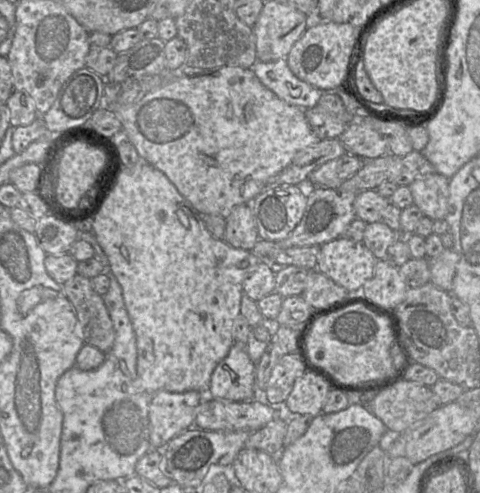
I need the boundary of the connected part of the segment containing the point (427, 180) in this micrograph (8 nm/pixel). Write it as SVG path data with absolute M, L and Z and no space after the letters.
M438 172L417 177L409 185L413 204L433 220L445 219L448 213L449 181Z

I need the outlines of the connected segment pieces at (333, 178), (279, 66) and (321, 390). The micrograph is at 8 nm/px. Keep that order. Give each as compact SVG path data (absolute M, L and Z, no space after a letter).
M345 153L313 170L307 180L316 187L338 188L345 180L356 174L363 165L364 159Z
M287 58L256 61L251 69L263 85L288 104L310 109L323 94L319 88L299 79L289 68Z
M304 372L295 380L284 403L284 411L287 415L316 417L322 413L329 391L328 383L321 376Z

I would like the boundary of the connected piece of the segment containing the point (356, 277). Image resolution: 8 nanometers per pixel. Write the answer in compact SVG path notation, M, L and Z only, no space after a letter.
M341 236L320 246L317 269L355 295L372 276L376 262L362 241Z

